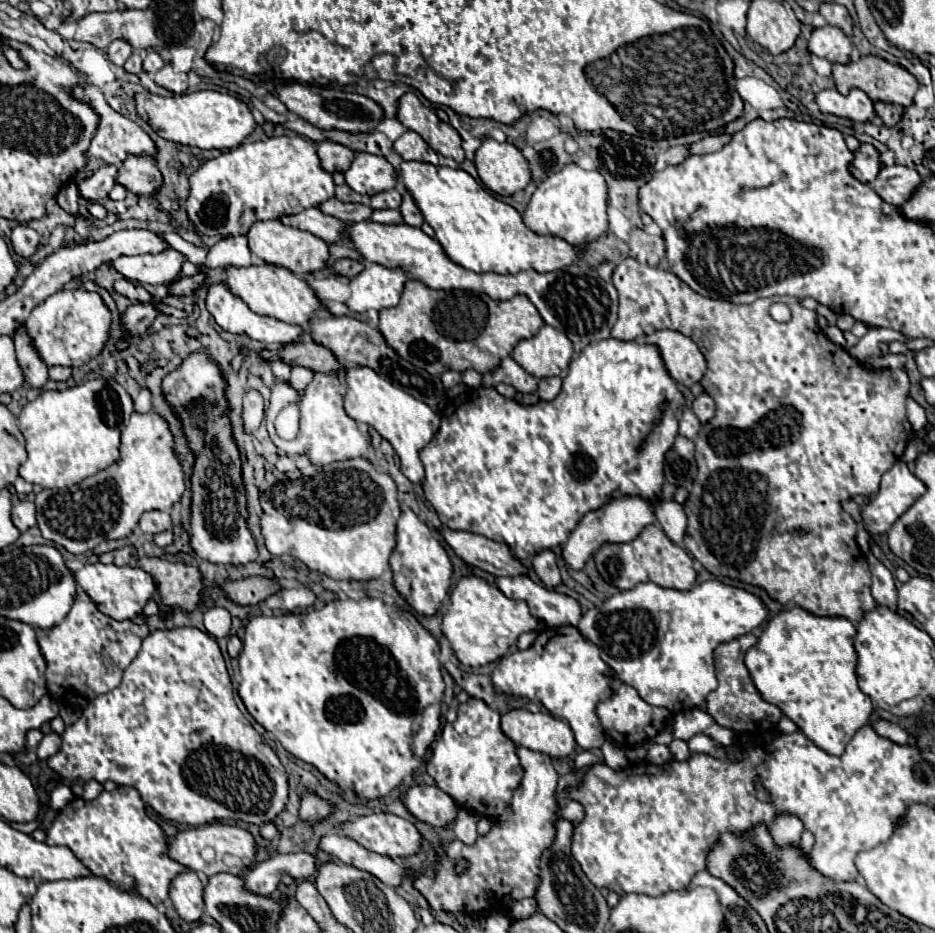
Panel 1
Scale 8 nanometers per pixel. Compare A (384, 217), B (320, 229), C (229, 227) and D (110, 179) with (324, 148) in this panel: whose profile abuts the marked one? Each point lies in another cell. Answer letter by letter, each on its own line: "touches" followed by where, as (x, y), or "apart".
A: apart
B: apart
C: touches (320, 161)
D: apart

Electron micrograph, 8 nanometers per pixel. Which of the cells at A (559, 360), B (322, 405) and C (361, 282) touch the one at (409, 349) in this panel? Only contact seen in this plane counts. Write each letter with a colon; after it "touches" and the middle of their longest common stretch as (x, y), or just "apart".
A: touches (523, 339)
B: apart
C: touches (399, 299)

